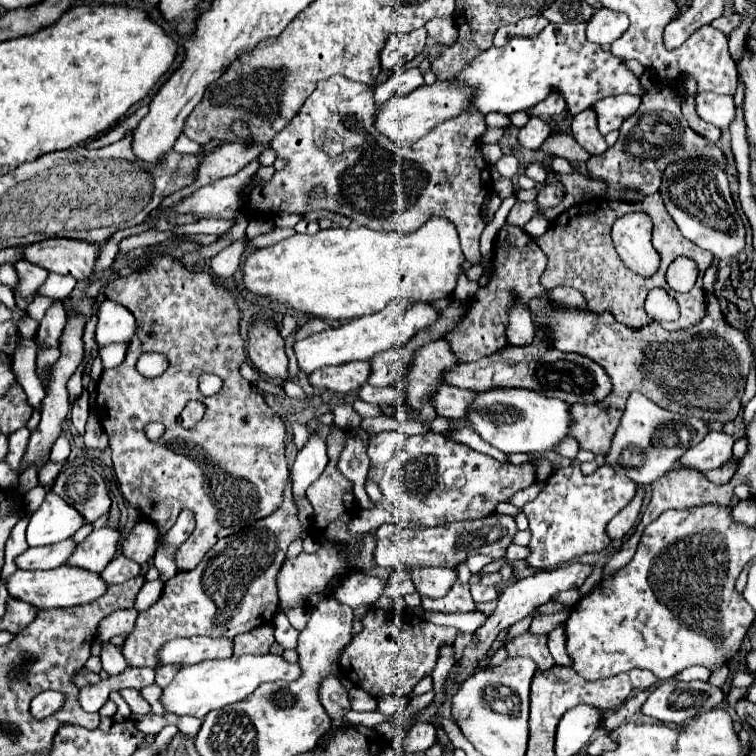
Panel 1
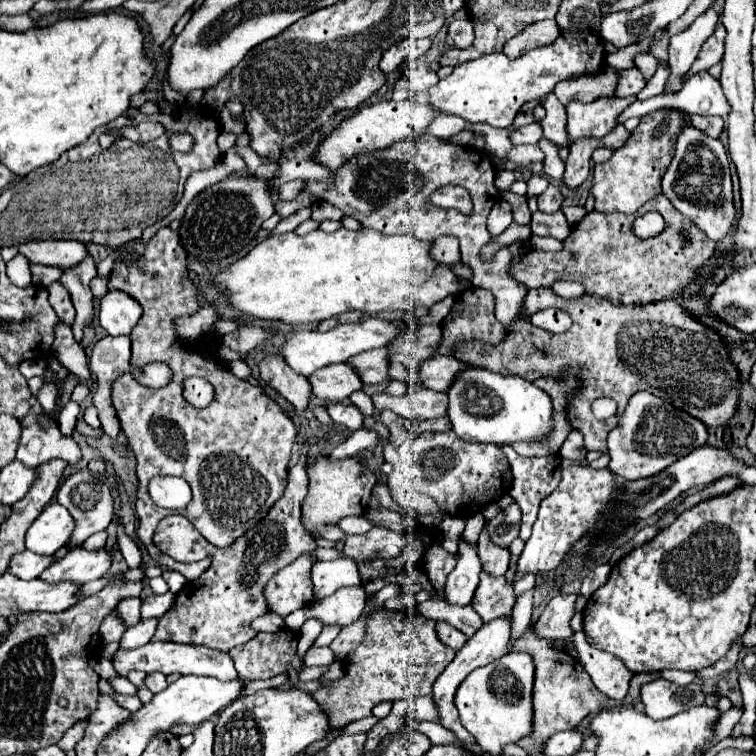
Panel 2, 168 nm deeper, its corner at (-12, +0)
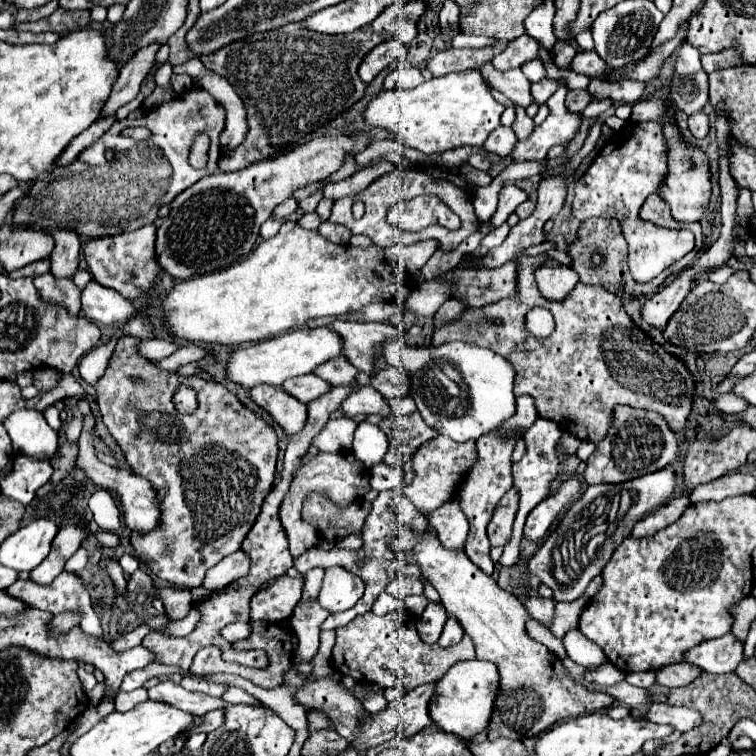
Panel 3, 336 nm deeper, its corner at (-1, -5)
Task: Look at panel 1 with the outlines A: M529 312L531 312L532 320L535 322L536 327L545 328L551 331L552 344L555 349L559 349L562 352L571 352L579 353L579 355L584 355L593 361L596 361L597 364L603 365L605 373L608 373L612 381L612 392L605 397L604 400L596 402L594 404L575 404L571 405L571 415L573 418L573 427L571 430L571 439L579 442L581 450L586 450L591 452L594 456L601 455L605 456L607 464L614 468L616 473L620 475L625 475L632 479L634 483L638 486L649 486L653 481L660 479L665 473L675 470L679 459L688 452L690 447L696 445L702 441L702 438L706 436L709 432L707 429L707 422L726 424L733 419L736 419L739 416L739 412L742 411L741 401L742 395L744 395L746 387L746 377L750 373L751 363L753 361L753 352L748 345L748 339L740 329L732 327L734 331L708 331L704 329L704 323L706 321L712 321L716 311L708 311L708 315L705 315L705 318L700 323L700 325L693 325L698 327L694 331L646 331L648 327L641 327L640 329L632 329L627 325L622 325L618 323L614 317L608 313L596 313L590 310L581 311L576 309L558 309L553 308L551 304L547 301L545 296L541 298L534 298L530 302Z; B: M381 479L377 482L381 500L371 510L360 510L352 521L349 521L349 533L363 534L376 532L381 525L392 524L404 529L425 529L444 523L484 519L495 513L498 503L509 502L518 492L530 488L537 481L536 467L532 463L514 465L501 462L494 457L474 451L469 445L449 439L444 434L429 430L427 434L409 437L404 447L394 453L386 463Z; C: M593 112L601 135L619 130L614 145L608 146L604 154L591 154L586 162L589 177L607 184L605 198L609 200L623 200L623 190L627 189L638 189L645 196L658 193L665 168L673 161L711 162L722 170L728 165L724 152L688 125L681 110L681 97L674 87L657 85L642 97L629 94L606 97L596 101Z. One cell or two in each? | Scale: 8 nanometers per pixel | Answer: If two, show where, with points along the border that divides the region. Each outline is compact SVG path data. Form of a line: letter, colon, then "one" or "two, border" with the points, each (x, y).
A: two, border (706, 422), (702, 418), (687, 417), (662, 408), (635, 391), (625, 402), (607, 456)
B: one
C: two, border (641, 97), (639, 106), (621, 124), (619, 130)

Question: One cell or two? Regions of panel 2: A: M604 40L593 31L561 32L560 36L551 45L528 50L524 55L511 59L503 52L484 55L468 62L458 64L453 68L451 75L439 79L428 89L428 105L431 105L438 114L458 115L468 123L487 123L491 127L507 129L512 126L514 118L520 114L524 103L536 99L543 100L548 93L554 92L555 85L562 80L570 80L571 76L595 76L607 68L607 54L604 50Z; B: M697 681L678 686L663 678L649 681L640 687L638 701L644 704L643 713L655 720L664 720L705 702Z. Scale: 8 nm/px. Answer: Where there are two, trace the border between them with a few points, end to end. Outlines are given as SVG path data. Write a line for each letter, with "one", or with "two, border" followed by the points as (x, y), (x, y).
A: one
B: one

